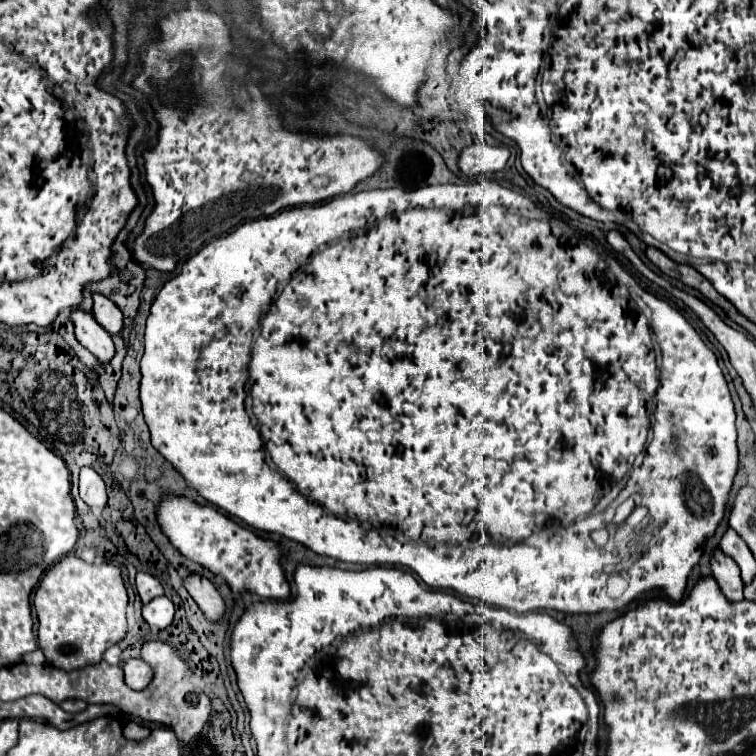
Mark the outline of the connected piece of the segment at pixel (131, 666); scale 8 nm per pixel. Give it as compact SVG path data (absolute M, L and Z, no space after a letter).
M129 659L123 665L123 669L125 669L125 683L131 689L145 689L153 679L153 671L143 659Z

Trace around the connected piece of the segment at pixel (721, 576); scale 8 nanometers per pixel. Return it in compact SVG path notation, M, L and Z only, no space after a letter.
M717 549L711 559L711 569L713 569L713 577L719 583L723 595L731 603L741 601L743 599L743 581L741 581L737 563L731 557L723 555L721 549Z

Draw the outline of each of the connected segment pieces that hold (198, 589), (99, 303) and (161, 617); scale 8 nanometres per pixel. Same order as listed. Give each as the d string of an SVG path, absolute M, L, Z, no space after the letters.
M189 573L183 579L185 589L191 593L191 597L199 603L201 611L207 615L207 619L221 619L225 611L225 603L217 591L217 587L203 575L199 573Z
M93 295L93 317L97 319L97 323L109 333L109 335L119 335L125 327L123 323L123 313L119 311L119 307L115 303L111 303L107 297L103 295Z
M157 597L143 605L143 619L151 625L153 631L169 627L173 623L173 615L175 615L175 607L167 597Z

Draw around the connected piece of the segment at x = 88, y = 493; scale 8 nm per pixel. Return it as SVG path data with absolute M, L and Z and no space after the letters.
M83 467L79 475L79 495L89 507L105 507L107 505L107 491L103 479L91 469Z

